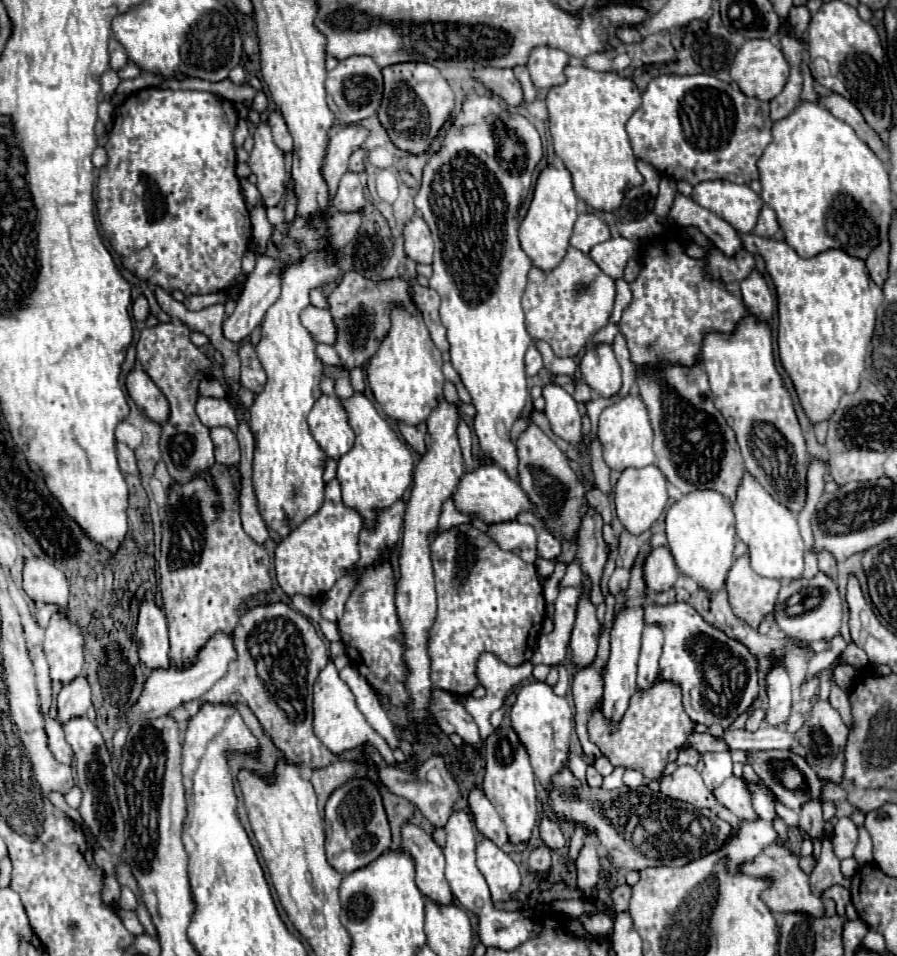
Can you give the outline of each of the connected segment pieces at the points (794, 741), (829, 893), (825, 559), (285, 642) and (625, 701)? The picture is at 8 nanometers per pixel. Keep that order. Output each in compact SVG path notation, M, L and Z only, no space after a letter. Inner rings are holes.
M817 701L809 713L809 717L805 719L805 725L801 727L801 731L797 733L787 733L783 727L765 727L765 723L759 727L759 731L749 733L745 729L741 731L725 731L721 735L721 741L725 741L729 745L729 749L743 749L743 751L767 751L767 749L791 749L795 753L799 753L809 767L813 767L813 771L831 783L841 783L843 779L843 751L845 751L845 743L847 743L847 725L841 721L839 713L829 705L829 701Z
M833 885L833 887L829 887L827 891L821 893L821 899L825 899L825 897L833 899L837 903L837 915L845 915L845 905L851 901L847 889L843 889L839 885Z
M829 551L819 553L819 569L833 579L837 577L837 561L833 559L833 555L829 555Z
M285 603L261 605L241 615L241 621L233 631L233 639L237 649L237 661L229 665L227 677L217 681L213 689L207 691L201 699L181 705L179 709L171 711L171 715L181 725L185 725L187 719L191 719L205 701L227 703L233 699L241 699L259 719L261 727L271 737L275 747L289 761L303 761L311 769L317 769L341 759L329 753L311 729L313 683L329 661L325 643L319 639L311 621Z
M633 565L631 569L631 581L627 587L627 605L621 613L615 617L615 625L611 631L611 657L605 671L605 693L603 693L603 715L611 723L619 723L629 707L629 699L633 697L637 685L637 661L639 661L639 649L641 649L641 633L643 633L643 605L645 605L645 583L643 583L643 569L641 565Z

